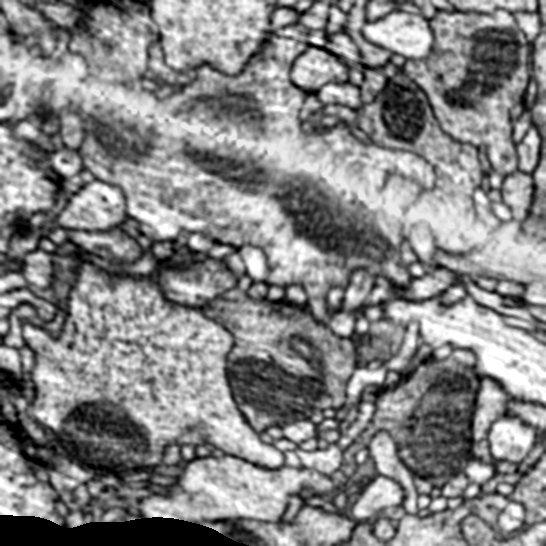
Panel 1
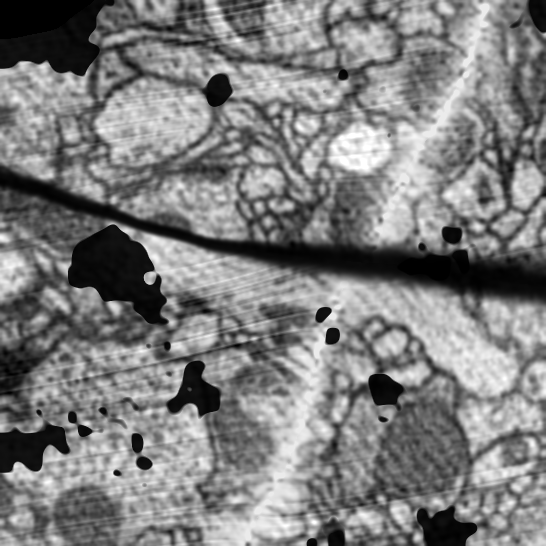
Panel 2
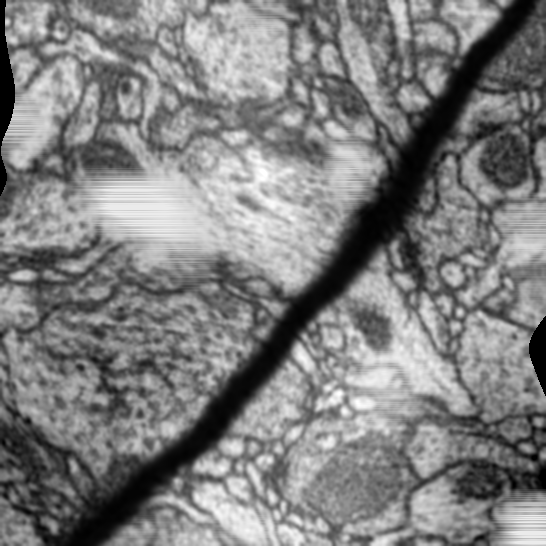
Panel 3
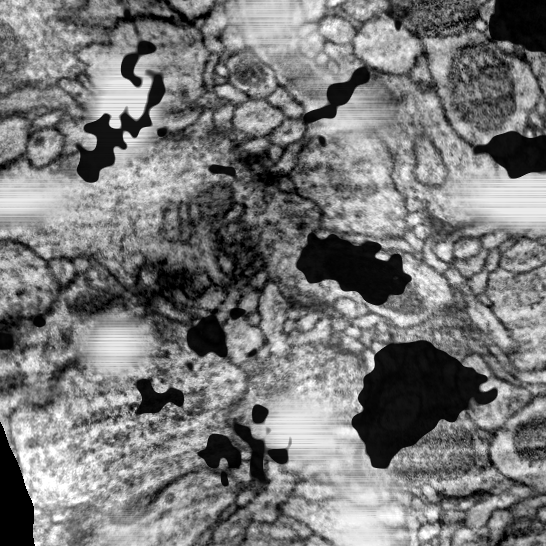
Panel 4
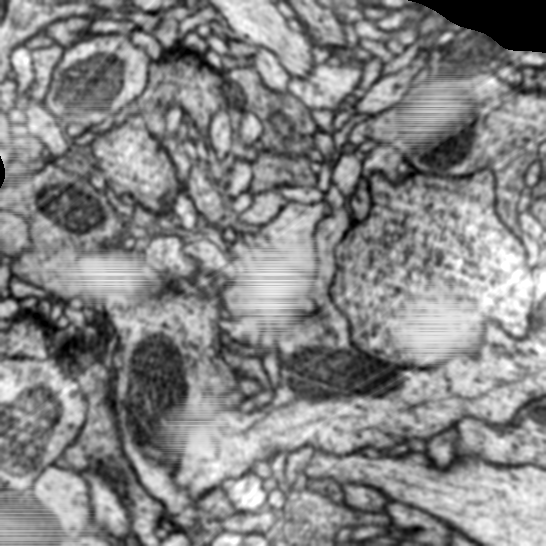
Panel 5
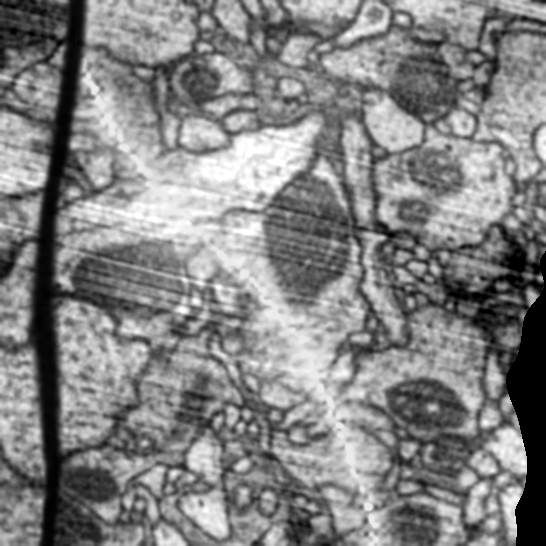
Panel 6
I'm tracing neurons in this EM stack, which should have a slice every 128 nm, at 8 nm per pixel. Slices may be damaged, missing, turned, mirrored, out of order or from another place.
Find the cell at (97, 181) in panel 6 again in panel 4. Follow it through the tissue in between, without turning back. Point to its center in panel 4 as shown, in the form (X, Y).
(81, 136)

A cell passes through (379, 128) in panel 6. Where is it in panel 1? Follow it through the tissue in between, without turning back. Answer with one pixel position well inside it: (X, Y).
(410, 36)

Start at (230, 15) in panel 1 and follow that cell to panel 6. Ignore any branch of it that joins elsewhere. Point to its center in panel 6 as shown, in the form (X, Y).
(133, 11)

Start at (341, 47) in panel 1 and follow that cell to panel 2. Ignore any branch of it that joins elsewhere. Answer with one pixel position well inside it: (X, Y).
(261, 155)

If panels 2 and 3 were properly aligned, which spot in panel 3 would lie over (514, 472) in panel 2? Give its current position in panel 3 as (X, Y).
(480, 501)

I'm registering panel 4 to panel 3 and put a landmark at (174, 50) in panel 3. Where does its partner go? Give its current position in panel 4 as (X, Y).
(85, 95)

